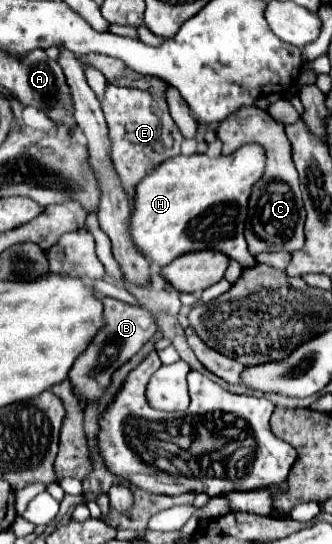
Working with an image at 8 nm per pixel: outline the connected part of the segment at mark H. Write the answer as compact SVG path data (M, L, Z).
M244 144L230 156L220 154L216 158L210 158L206 154L194 154L166 160L136 186L138 192L134 212L130 216L132 240L136 240L140 252L158 266L168 266L174 258L196 250L220 250L240 262L242 268L254 266L256 260L248 252L244 240L244 220L248 214L248 198L252 194L254 184L264 176L264 168L266 152L260 144Z

